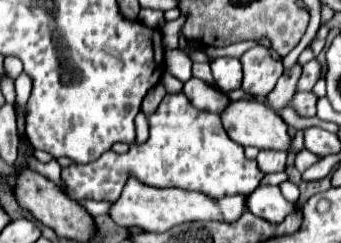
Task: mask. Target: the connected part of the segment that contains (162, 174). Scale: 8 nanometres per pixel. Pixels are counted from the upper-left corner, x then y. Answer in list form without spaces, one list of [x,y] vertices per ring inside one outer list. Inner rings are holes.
[[[184,93],[166,95],[148,117],[148,127],[148,141],[132,145],[128,153],[118,155],[106,151],[92,163],[62,169],[64,193],[74,201],[118,201],[128,177],[136,177],[150,187],[182,187],[220,199],[228,195],[248,195],[264,177],[256,161],[246,159],[244,147],[236,145],[228,133],[224,133],[220,115],[198,111]]]

